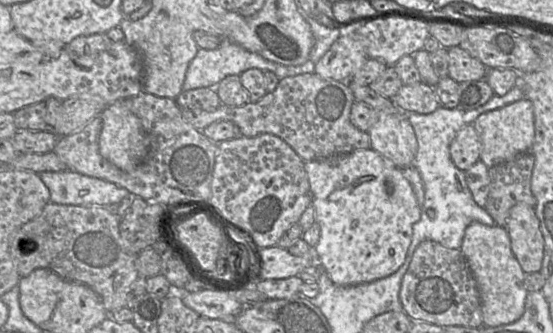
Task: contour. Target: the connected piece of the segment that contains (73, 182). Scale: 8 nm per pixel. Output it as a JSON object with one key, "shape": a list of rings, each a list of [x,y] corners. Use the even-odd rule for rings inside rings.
{"shape":[[[72,170],[45,171],[39,177],[50,192],[50,202],[62,205],[118,204],[130,192],[119,185]]]}

